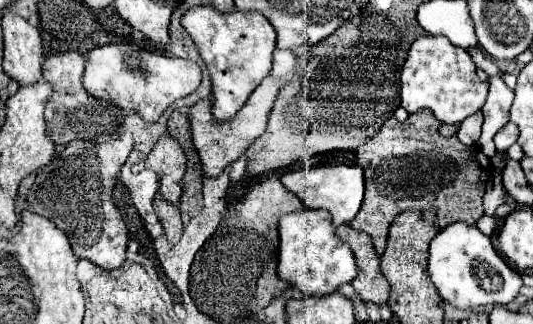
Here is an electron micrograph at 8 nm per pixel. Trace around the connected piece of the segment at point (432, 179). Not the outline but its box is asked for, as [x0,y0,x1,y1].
[349,109,491,255]

